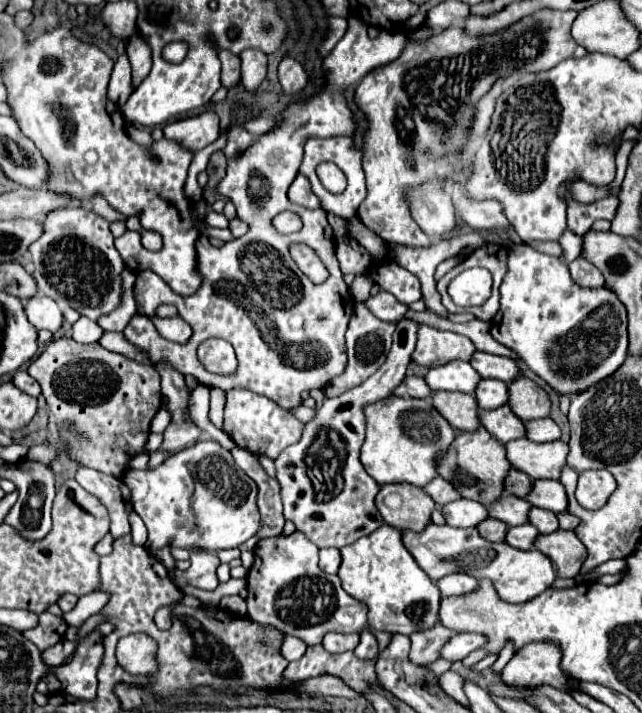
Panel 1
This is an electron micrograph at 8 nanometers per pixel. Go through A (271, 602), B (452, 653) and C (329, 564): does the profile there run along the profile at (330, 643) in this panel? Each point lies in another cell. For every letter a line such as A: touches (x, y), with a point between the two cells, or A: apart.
A: touches (338, 632)
B: apart
C: apart

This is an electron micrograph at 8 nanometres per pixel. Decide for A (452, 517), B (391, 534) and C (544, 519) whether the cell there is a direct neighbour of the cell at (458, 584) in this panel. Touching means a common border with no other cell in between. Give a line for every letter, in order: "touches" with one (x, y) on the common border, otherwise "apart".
A: apart
B: touches (438, 588)
C: apart

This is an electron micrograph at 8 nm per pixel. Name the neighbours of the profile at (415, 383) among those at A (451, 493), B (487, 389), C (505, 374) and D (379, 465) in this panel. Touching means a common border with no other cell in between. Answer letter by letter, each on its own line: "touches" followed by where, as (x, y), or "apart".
A: apart
B: apart
C: apart
D: touches (411, 397)

